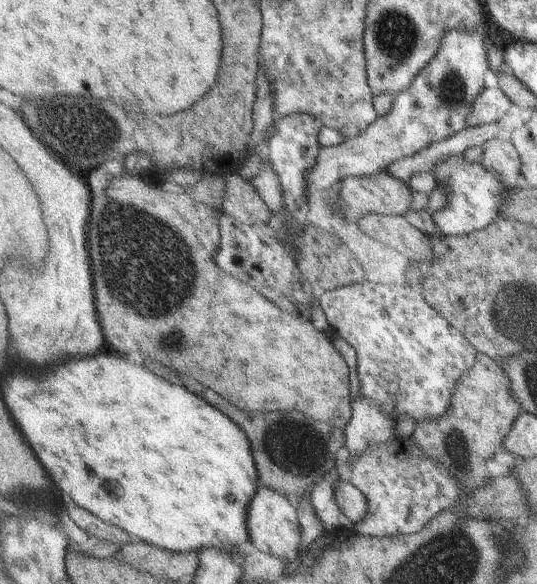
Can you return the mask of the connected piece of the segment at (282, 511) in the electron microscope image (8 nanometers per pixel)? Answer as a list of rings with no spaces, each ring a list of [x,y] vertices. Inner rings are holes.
[[[261,485],[249,506],[248,525],[254,549],[262,550],[286,562],[298,559],[298,553],[302,549],[302,525],[298,521],[298,511],[290,505],[288,498]]]

